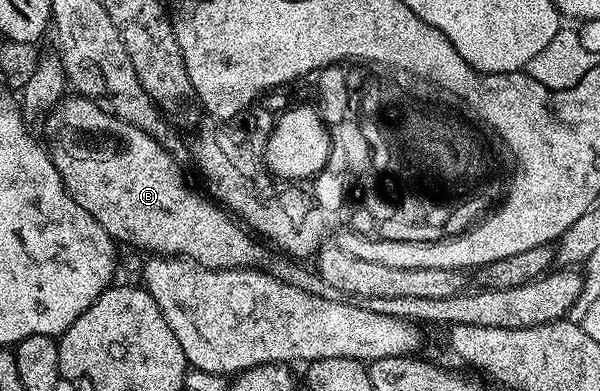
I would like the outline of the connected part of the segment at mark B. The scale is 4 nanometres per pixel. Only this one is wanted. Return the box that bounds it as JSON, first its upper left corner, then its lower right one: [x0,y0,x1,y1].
[44,94,332,295]

